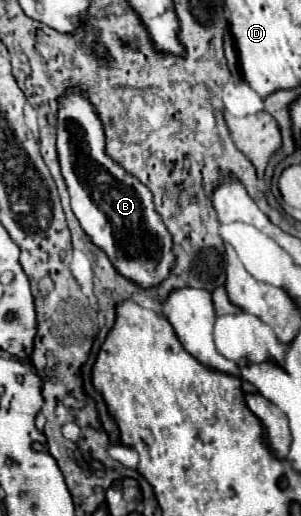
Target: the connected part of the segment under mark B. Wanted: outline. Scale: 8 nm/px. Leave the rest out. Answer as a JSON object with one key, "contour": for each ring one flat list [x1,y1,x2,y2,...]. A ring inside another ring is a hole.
{"contour":[[67,87,57,103,59,103,59,109,57,109,55,149,57,149,61,173,63,173,69,197,71,197,71,209,81,229,107,255,113,269,127,281,139,285,141,289,151,289,163,283,175,267,175,253,173,253,173,235,169,233,161,215,155,209,153,193,135,175,125,171,115,159,111,159,105,153,103,123,99,119,97,109,93,107,93,103,87,99,87,95,81,89]]}

